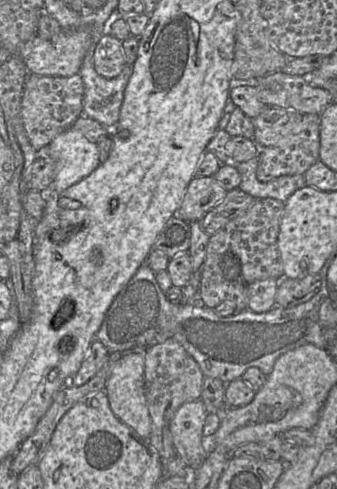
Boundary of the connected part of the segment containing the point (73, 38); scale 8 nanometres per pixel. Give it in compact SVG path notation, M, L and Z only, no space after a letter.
M87 29L62 30L51 40L36 35L26 42L19 57L28 72L51 77L71 77L78 74L92 35Z

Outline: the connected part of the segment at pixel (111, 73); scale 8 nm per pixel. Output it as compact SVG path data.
M103 35L95 48L93 64L100 76L106 79L117 77L126 64L122 41L111 35Z

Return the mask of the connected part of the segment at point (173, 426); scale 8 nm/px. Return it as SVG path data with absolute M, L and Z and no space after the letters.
M201 399L185 402L177 409L169 425L174 449L193 471L207 456L202 442L206 415Z

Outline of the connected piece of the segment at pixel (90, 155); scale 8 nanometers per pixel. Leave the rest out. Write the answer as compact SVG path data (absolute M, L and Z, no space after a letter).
M68 128L47 146L47 154L54 161L55 177L50 184L62 191L91 174L100 164L97 143Z

